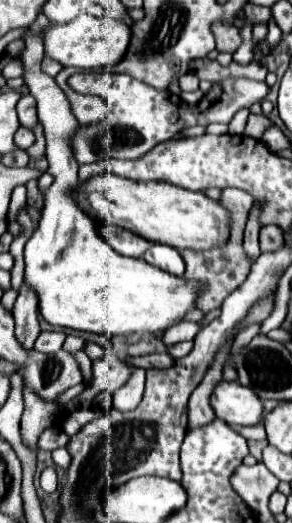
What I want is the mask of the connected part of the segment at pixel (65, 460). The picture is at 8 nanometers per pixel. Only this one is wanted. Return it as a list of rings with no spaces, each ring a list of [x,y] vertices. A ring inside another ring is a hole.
[[[59,448],[59,450],[53,452],[53,462],[55,462],[55,466],[59,466],[59,468],[63,468],[67,472],[69,462],[71,462],[71,454],[65,448]]]

